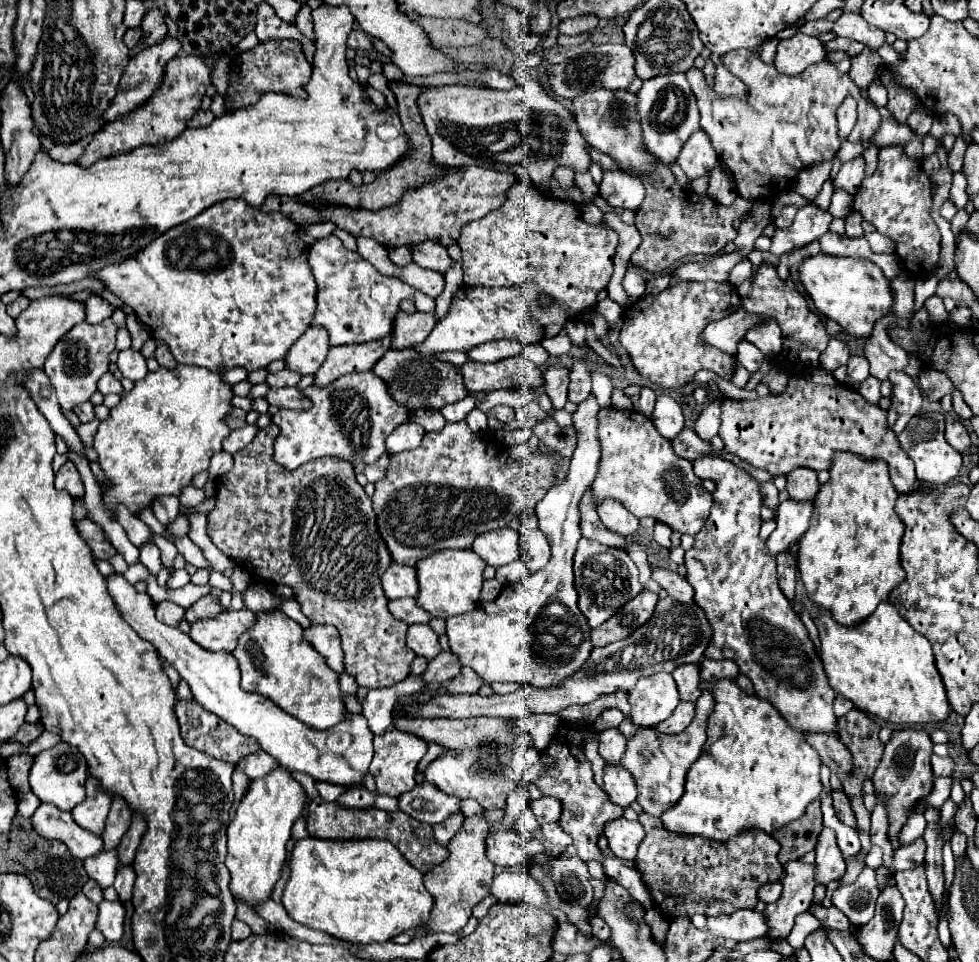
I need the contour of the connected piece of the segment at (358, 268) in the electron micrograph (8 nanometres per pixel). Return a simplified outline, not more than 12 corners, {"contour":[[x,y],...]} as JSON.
{"contour":[[336,235],[310,247],[312,325],[332,345],[388,335],[402,299],[432,297],[380,275]]}

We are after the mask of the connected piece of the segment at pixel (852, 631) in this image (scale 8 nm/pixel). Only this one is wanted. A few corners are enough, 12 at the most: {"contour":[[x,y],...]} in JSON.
{"contour":[[888,601],[814,623],[830,685],[894,725],[944,721],[930,641]]}

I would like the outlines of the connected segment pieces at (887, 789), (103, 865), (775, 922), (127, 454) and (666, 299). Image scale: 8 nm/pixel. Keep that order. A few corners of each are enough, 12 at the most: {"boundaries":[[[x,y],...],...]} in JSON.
{"boundaries":[[[896,729],[872,775],[890,841],[932,791],[930,735]],[[114,849],[86,859],[88,877],[102,889],[114,883]],[[786,863],[782,897],[764,911],[768,937],[786,937],[810,909],[816,865]],[[178,363],[100,423],[106,507],[178,495],[230,435],[222,373]],[[680,281],[624,311],[620,343],[660,387],[734,357],[700,343],[740,309],[732,283]]]}

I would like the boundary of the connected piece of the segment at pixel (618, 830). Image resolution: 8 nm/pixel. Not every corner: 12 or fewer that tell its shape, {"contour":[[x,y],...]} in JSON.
{"contour":[[620,817],[604,835],[616,857],[634,861],[644,839],[638,821]]}

